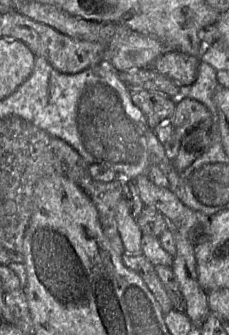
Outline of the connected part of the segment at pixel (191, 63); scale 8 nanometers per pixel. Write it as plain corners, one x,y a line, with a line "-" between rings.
166,51
150,68
171,79
180,87
189,87
198,77
200,62
200,57
179,51

